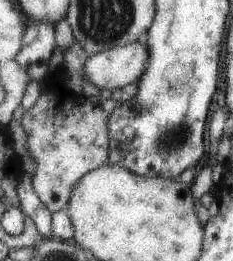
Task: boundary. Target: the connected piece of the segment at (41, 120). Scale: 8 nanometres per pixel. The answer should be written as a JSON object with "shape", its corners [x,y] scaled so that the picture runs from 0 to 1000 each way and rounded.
{"shape":[[[322,153],[270,203],[258,264],[232,276],[236,291],[262,295],[262,322],[180,345],[155,395],[94,444],[120,579],[159,625],[133,678],[142,720],[223,816],[283,797],[305,774],[313,720],[356,674],[472,613],[485,552],[468,460],[481,429],[433,406],[433,337],[365,291],[382,222],[373,192]]]}

